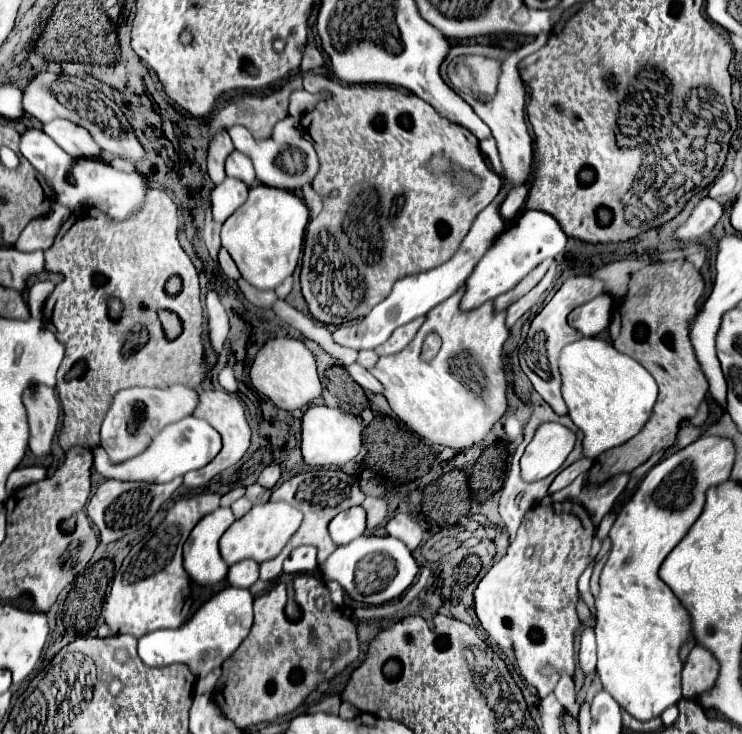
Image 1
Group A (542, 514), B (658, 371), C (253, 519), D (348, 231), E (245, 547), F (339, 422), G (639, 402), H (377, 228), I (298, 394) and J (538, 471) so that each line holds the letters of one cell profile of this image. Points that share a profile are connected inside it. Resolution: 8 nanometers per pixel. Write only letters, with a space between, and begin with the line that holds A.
A
B
C E
D H
F
G
I
J

